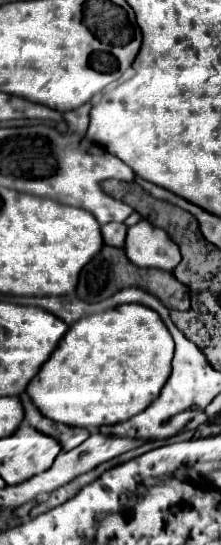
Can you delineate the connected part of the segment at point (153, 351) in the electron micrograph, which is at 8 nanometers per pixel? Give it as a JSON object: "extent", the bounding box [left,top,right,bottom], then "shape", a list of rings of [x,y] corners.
{"extent":[26,303,174,427],"shape":[[[138,303],[76,321],[46,365],[34,375],[26,393],[52,421],[74,427],[100,427],[142,413],[170,377],[174,341],[158,313]]]}

